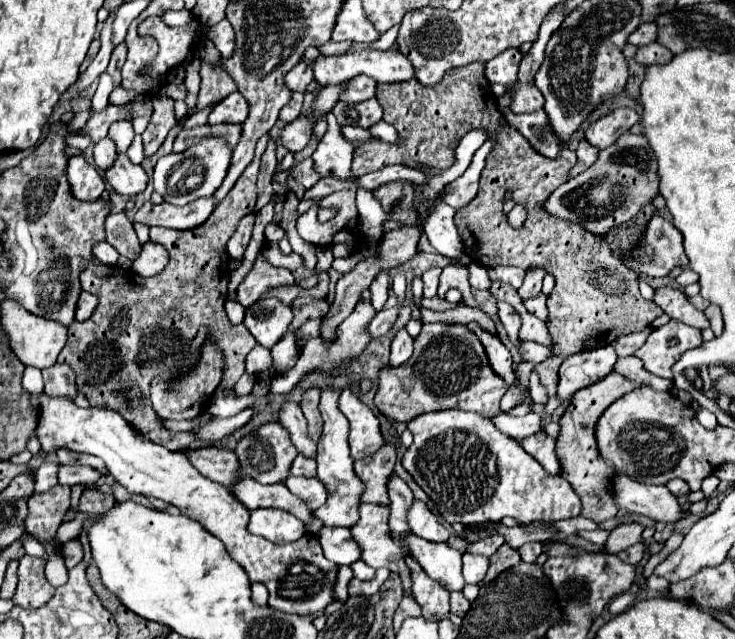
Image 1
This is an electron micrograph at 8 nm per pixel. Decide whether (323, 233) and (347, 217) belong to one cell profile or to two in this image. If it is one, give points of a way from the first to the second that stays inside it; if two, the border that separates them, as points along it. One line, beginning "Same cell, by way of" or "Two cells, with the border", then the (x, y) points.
Same cell, by way of (335, 228)

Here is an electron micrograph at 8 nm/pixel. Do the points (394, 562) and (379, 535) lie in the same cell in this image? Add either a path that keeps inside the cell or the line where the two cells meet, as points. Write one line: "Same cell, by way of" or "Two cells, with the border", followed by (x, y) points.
Same cell, by way of (386, 549)

